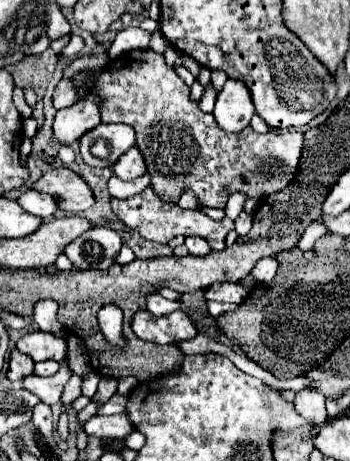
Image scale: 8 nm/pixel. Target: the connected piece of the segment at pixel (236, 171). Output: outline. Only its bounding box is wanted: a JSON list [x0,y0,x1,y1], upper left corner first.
[92,50,302,208]

